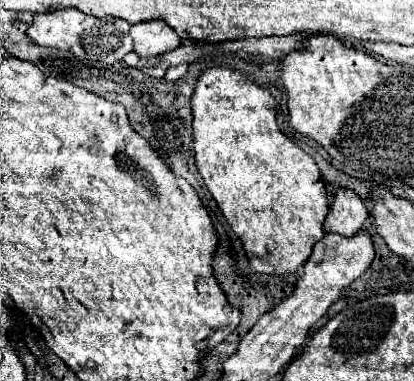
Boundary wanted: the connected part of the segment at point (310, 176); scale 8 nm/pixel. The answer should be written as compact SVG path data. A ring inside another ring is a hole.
M207 69L197 81L191 105L197 169L249 255L249 267L270 275L296 272L309 259L313 245L325 237L323 219L327 217L329 201L323 179L319 179L317 163L279 131L275 121L275 99L271 93L259 89L257 83L233 69Z

